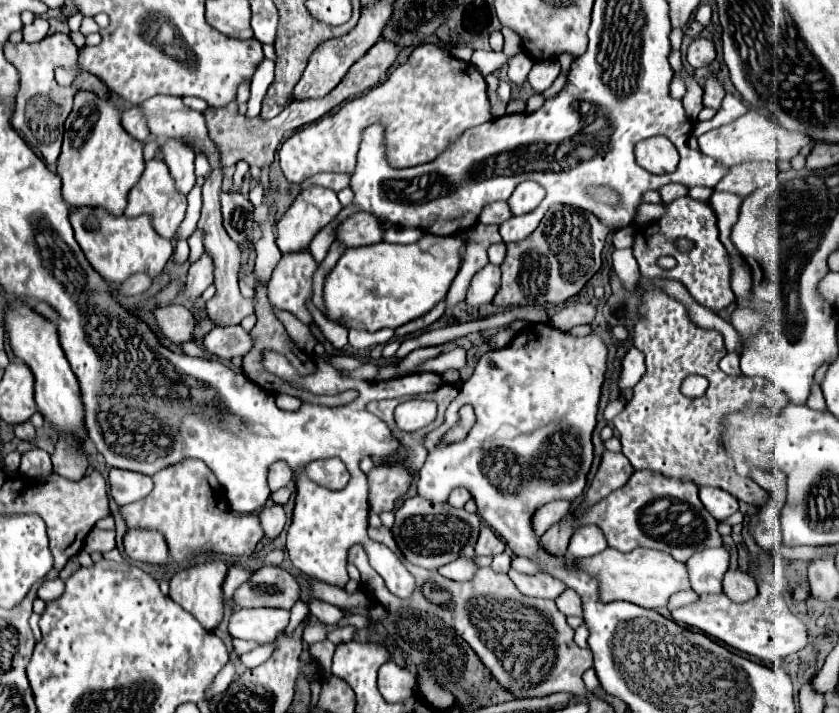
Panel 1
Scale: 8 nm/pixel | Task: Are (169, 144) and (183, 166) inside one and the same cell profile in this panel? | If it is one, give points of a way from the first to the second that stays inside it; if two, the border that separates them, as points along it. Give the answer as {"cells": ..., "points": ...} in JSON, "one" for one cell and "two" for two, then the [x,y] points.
{"cells":"one","points":[[183,157]]}

